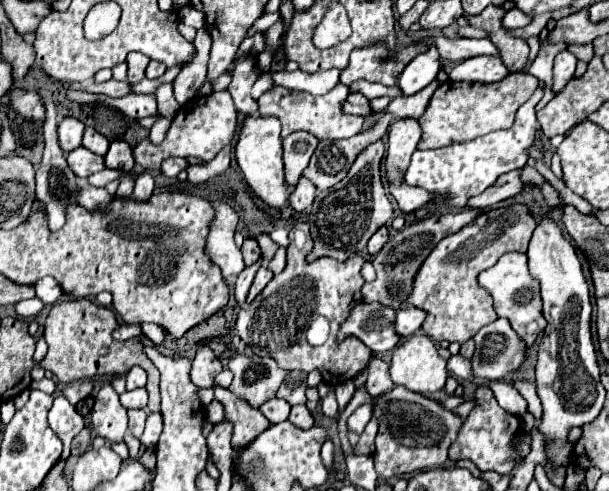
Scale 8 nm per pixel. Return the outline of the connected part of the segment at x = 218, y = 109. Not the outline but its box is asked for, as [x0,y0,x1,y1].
[134,90,238,174]

